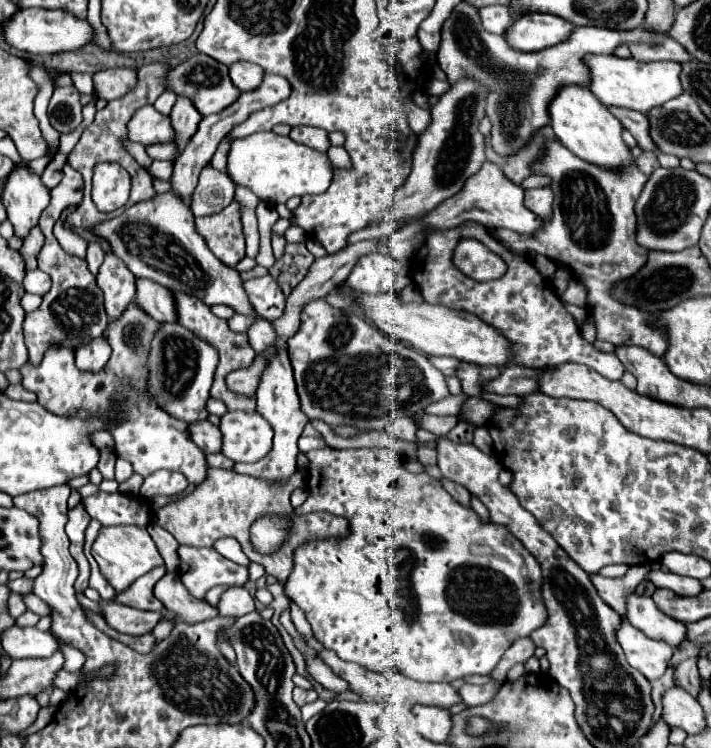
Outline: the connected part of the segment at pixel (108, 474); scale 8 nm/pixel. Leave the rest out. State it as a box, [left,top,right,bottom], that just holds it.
[99,451,115,479]

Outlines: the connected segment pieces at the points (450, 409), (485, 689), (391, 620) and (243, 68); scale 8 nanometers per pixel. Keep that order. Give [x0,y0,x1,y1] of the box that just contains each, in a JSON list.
[[425,393,467,415],[459,681,501,707],[285,449,549,683],[229,61,263,91]]

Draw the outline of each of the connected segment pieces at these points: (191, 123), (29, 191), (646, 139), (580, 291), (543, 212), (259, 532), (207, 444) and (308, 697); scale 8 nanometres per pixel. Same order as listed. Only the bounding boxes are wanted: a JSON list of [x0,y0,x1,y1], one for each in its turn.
[[171,95,201,151],[3,161,51,237],[611,109,657,151],[561,279,587,307],[525,187,553,219],[251,515,291,553],[191,421,223,453],[293,687,317,707]]

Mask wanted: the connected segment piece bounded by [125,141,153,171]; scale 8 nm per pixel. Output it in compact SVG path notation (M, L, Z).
M127 141L127 143L125 143L125 147L127 147L127 151L135 157L135 161L137 161L145 171L149 171L149 167L151 167L153 159L147 155L145 147L141 147L139 143L131 143L131 141Z

